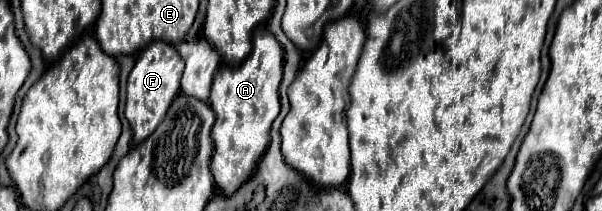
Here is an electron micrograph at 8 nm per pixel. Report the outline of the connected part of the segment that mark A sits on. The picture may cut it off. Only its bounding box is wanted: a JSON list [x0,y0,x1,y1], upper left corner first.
[209,29,283,195]

